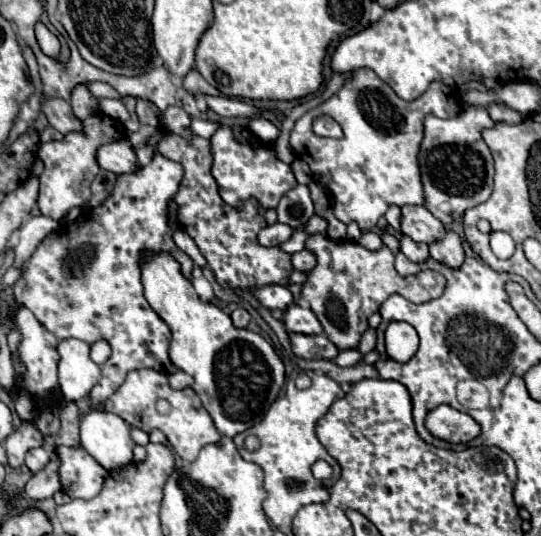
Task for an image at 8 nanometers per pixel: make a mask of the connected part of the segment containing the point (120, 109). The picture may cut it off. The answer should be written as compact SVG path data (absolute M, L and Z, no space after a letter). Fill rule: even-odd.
M99 99L99 105L101 105L101 111L111 119L117 119L121 123L129 119L129 111L121 99Z

